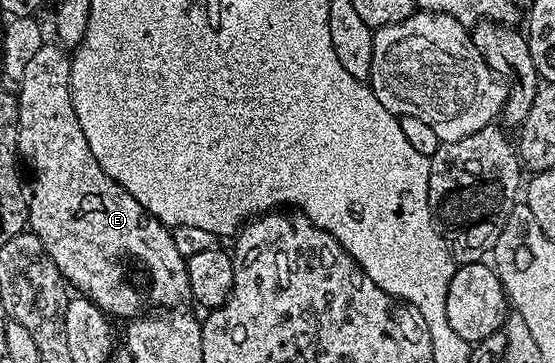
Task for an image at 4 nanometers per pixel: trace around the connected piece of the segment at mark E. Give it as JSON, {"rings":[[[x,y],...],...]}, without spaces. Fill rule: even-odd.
{"rings":[[[46,44],[38,48],[37,54],[30,59],[26,76],[22,76],[18,84],[20,107],[16,149],[19,157],[23,161],[25,158],[32,169],[32,186],[30,182],[28,194],[31,233],[42,240],[65,283],[113,319],[131,320],[157,308],[175,307],[176,298],[189,297],[188,263],[178,248],[174,248],[172,230],[146,212],[146,208],[142,208],[142,204],[138,204],[138,200],[122,188],[122,184],[110,180],[110,176],[102,172],[102,164],[94,160],[94,152],[90,152],[90,144],[86,144],[82,124],[78,124],[78,116],[74,116],[72,89],[68,87],[71,71],[69,51],[59,44]]]}

